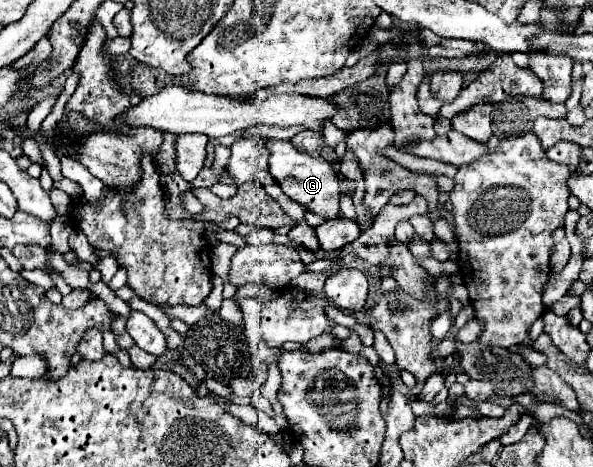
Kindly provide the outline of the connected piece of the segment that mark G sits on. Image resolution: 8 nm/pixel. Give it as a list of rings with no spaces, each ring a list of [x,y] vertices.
[[[270,139],[268,147],[270,147],[270,173],[292,201],[300,203],[302,207],[306,207],[316,215],[322,215],[326,221],[342,217],[340,195],[344,181],[340,181],[340,177],[334,175],[332,163],[328,163],[322,157],[310,157],[306,153],[296,151],[290,141]]]

